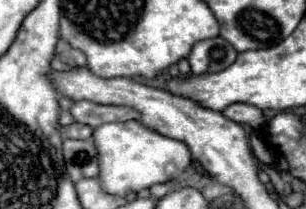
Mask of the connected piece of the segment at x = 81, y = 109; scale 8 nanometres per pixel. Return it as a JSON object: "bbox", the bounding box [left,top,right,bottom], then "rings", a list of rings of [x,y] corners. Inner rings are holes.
{"bbox":[71,101,139,127],"rings":[[[77,101],[71,105],[71,115],[89,127],[99,127],[103,123],[111,121],[129,121],[129,119],[139,119],[139,113],[131,107],[119,107],[119,105],[99,105],[91,101]]]}

